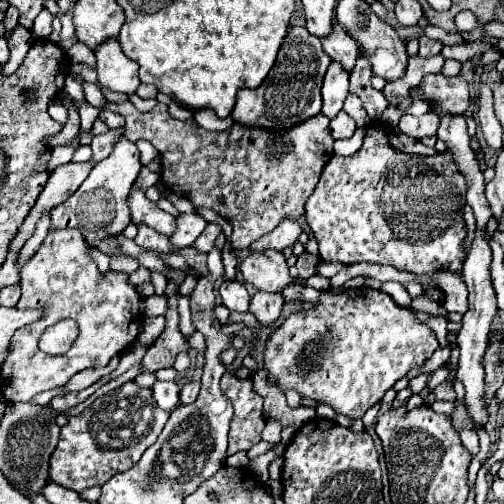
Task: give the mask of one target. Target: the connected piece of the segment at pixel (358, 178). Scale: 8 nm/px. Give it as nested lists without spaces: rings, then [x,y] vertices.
[[[374,124],[368,128],[368,134],[364,138],[364,144],[362,148],[352,154],[352,156],[332,156],[330,162],[326,164],[322,176],[320,176],[320,182],[314,190],[314,194],[308,198],[306,202],[306,220],[308,220],[308,226],[312,228],[312,234],[314,238],[318,240],[320,244],[320,258],[322,260],[328,260],[328,262],[340,262],[340,264],[352,264],[352,262],[374,262],[374,264],[390,264],[394,266],[396,270],[400,272],[412,272],[418,276],[418,282],[422,284],[424,288],[424,294],[430,296],[434,302],[444,302],[444,290],[434,282],[434,272],[440,272],[440,270],[452,270],[452,272],[462,272],[462,262],[466,258],[466,252],[464,252],[464,238],[466,238],[466,222],[462,218],[462,204],[464,204],[464,192],[466,192],[466,182],[464,178],[460,178],[458,182],[454,182],[454,178],[460,178],[458,174],[458,166],[454,162],[454,156],[452,152],[442,152],[442,154],[434,154],[434,156],[416,156],[416,154],[404,154],[404,152],[396,152],[390,144],[388,144],[388,130],[382,126],[382,124]]]

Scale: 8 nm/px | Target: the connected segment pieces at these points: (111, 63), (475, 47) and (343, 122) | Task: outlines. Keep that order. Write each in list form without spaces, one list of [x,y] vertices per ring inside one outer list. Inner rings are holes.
[[[118,38],[106,40],[96,46],[96,72],[98,82],[110,90],[132,94],[140,86],[138,80],[138,68],[136,62],[126,58],[126,54],[120,48]]]
[[[476,40],[474,42],[465,42],[458,44],[458,46],[444,46],[442,56],[444,58],[454,58],[458,62],[470,62],[476,56],[482,56],[486,50],[492,48],[489,43],[483,40]]]
[[[342,110],[334,120],[330,120],[330,134],[332,138],[350,138],[356,130],[356,122]]]

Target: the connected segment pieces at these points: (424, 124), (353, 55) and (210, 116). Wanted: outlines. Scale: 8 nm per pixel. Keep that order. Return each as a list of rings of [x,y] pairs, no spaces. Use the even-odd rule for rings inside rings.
[[[426,112],[424,116],[404,116],[400,120],[400,130],[410,138],[424,138],[424,136],[436,136],[440,118],[432,116],[432,112]]]
[[[334,26],[332,36],[322,42],[324,52],[334,60],[340,62],[346,72],[352,72],[356,58],[360,56],[360,48],[352,36],[348,36],[340,26]]]
[[[196,110],[194,112],[194,122],[200,124],[200,128],[204,128],[204,130],[216,130],[216,132],[228,130],[234,124],[230,116],[220,120],[212,110]]]

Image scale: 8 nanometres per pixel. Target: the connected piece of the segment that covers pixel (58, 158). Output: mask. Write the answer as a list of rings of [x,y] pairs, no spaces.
[[[74,140],[72,146],[52,148],[52,158],[50,158],[50,162],[48,162],[48,174],[52,174],[52,170],[54,170],[56,166],[62,166],[62,164],[70,162],[70,160],[72,160],[72,154],[74,154],[74,150],[76,150],[76,146],[78,146],[78,140]]]

